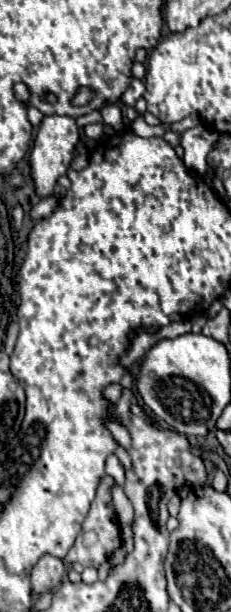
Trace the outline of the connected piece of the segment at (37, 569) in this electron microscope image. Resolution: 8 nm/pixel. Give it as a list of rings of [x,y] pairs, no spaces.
[[[50,554],[42,556],[38,560],[38,564],[32,568],[32,590],[34,590],[34,594],[52,592],[54,588],[58,588],[64,574],[66,574],[66,566],[60,558],[50,556]]]

